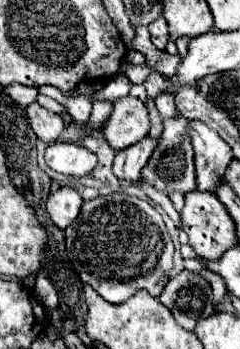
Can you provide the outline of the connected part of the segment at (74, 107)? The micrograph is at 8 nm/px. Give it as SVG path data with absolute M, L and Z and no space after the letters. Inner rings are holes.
M45 85L39 88L39 93L45 96L56 99L60 104L63 104L72 118L83 124L89 119L90 111L92 110L92 99L83 95L76 97L68 97L59 89Z

